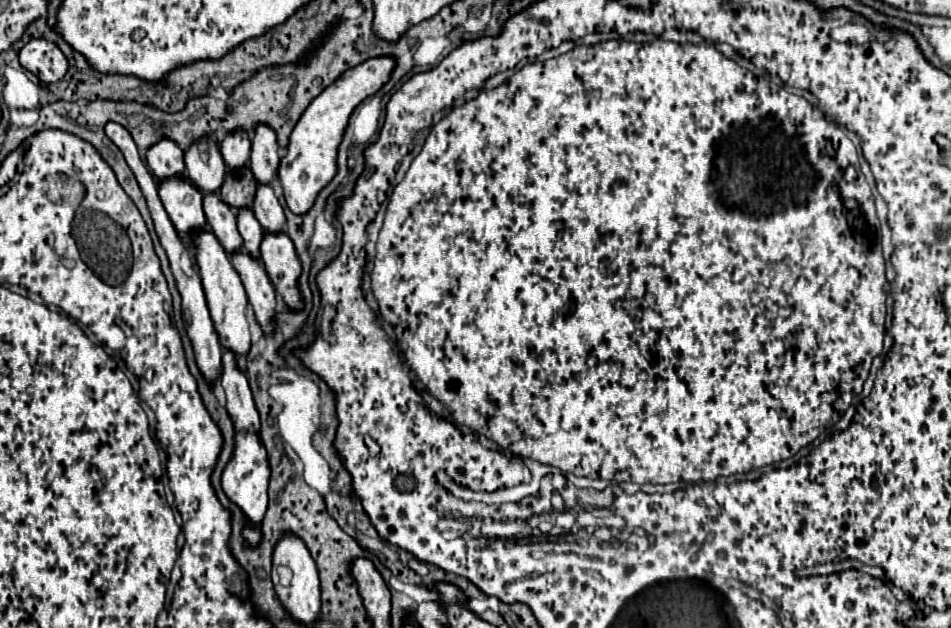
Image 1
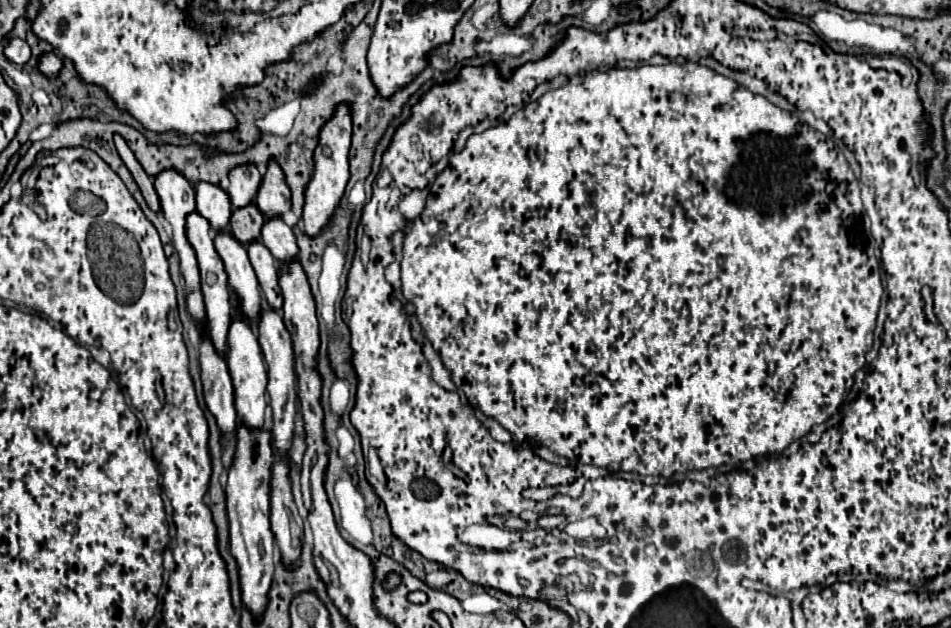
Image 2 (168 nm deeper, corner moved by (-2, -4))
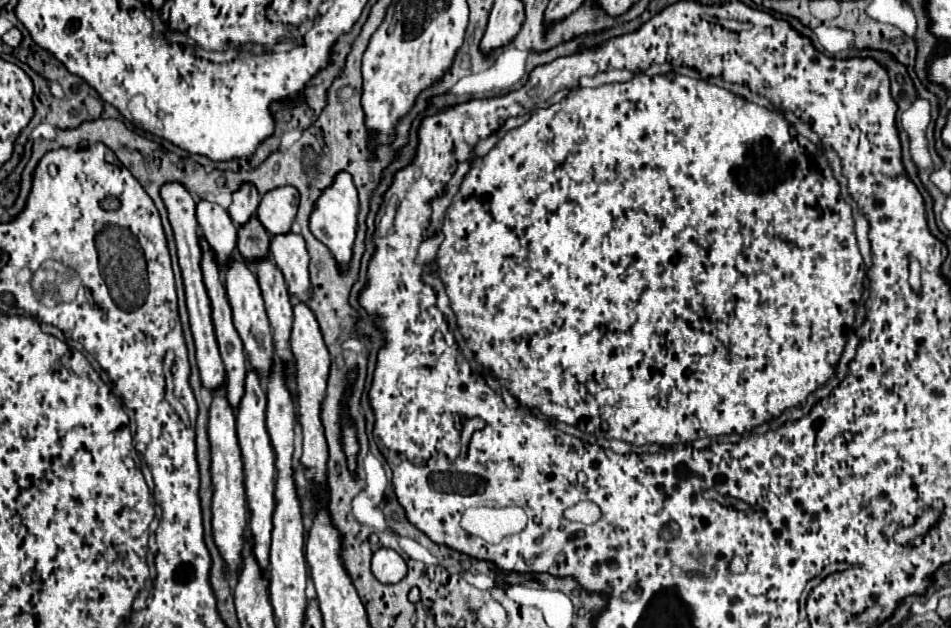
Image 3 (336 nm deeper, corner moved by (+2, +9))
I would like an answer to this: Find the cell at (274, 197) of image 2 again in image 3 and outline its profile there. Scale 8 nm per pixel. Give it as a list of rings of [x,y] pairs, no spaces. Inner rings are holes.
[[[276,187],[262,195],[258,219],[270,235],[290,231],[290,223],[298,211],[298,191],[294,187]]]

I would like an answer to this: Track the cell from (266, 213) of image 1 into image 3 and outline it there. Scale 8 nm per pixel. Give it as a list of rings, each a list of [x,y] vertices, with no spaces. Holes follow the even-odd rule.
[[[288,231],[282,235],[272,235],[270,255],[282,275],[286,277],[292,303],[310,299],[310,279],[308,279],[308,253],[302,235]]]

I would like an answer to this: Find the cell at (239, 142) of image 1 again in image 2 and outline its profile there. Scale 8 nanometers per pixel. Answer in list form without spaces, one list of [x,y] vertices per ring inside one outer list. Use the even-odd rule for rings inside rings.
[[[248,164],[248,166],[238,166],[230,172],[230,186],[228,186],[228,196],[230,196],[230,204],[234,208],[242,208],[248,206],[250,202],[254,202],[258,188],[260,188],[260,172],[256,170],[256,166]]]

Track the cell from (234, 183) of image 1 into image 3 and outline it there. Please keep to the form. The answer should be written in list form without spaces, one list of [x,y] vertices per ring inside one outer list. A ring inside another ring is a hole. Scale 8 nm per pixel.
[[[252,215],[244,225],[238,227],[238,251],[248,263],[254,261],[254,257],[268,255],[268,241],[270,233],[266,233],[256,215]]]

